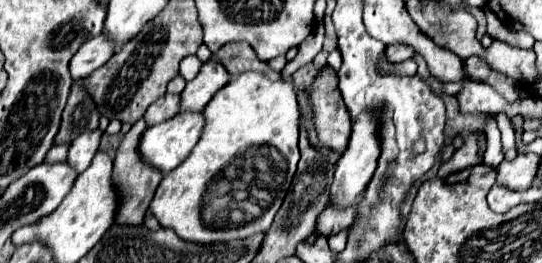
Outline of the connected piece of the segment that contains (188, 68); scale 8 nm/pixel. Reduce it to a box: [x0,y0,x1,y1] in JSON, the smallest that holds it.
[179,55,201,81]

